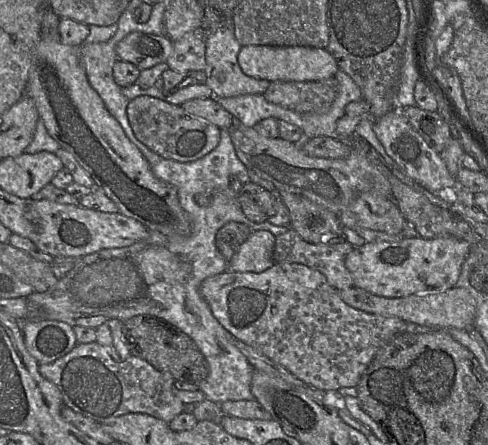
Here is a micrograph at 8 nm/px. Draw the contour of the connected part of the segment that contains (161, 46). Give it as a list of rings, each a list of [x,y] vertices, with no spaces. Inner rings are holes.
[[[134,31],[116,45],[115,51],[118,60],[130,62],[141,71],[166,63],[173,47],[172,40],[166,35]]]

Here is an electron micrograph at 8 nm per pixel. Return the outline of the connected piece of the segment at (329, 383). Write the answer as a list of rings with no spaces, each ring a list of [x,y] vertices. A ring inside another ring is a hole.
[[[274,263],[270,268],[260,273],[225,271],[204,279],[199,290],[201,296],[208,303],[213,316],[236,339],[246,343],[273,362],[283,366],[295,377],[302,380],[306,385],[321,391],[356,387],[361,379],[361,376],[378,350],[389,342],[394,336],[407,331],[408,322],[398,317],[367,313],[347,305],[341,299],[338,293],[339,291],[328,283],[323,274],[305,265],[297,263]]]

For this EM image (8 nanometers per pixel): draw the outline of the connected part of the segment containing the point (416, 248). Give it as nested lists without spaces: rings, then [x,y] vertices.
[[[420,236],[399,242],[366,243],[355,247],[345,258],[354,287],[386,298],[413,294],[440,293],[455,287],[471,245],[454,237],[425,239]]]

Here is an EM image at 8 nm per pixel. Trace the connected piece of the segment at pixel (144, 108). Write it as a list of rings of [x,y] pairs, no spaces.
[[[138,96],[130,100],[126,112],[136,138],[165,159],[182,163],[196,161],[211,152],[220,140],[220,129],[216,125],[187,113],[181,105],[151,96]]]

